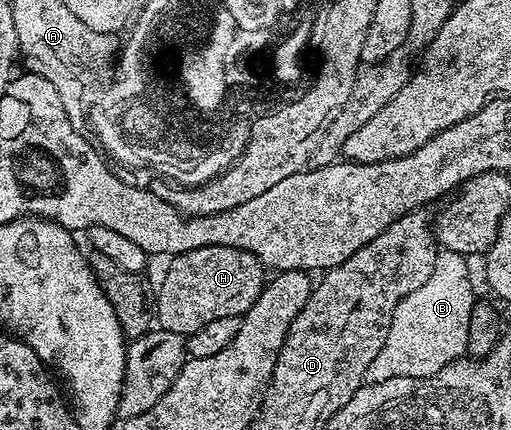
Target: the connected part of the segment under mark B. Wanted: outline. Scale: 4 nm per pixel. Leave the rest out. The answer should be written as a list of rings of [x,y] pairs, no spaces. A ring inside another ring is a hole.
[[[449,249],[437,252],[430,279],[398,303],[390,323],[390,335],[386,335],[382,351],[378,351],[374,363],[370,363],[366,382],[382,383],[399,377],[433,377],[450,362],[467,354],[470,311],[478,300],[477,294],[472,294],[472,273],[468,270],[468,261],[465,254]]]

